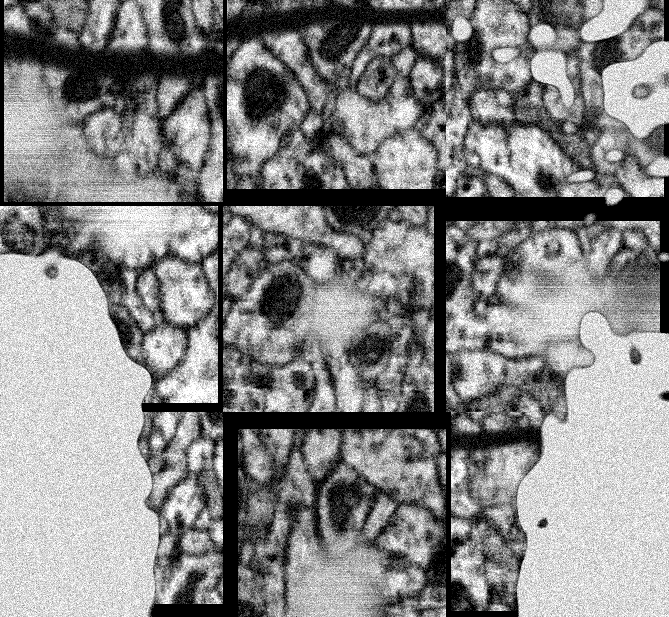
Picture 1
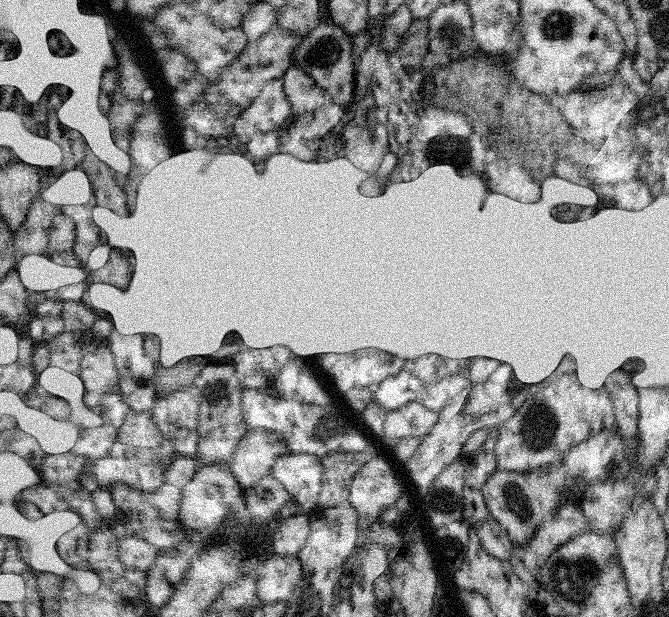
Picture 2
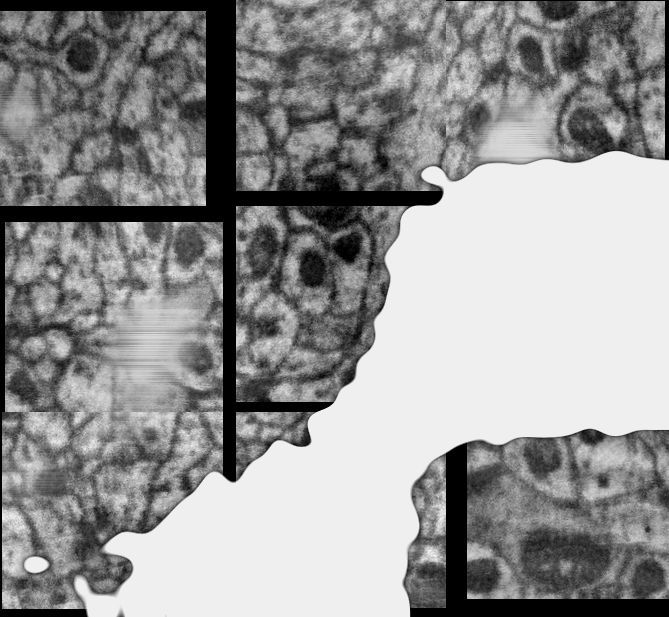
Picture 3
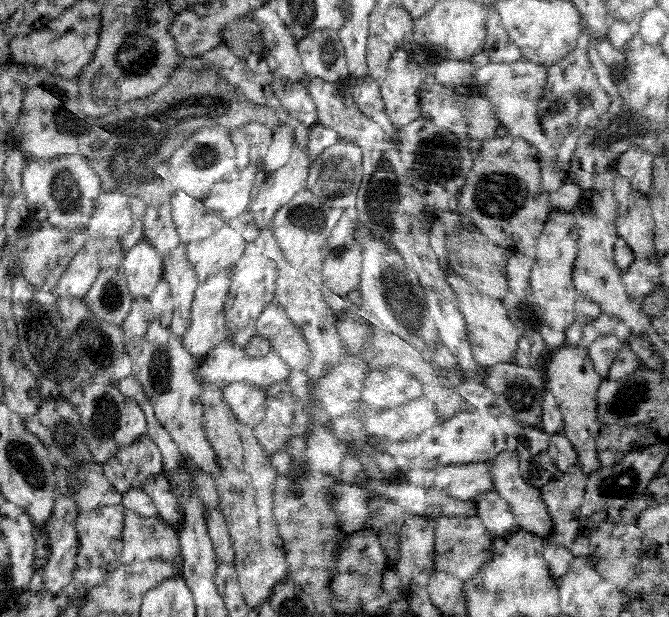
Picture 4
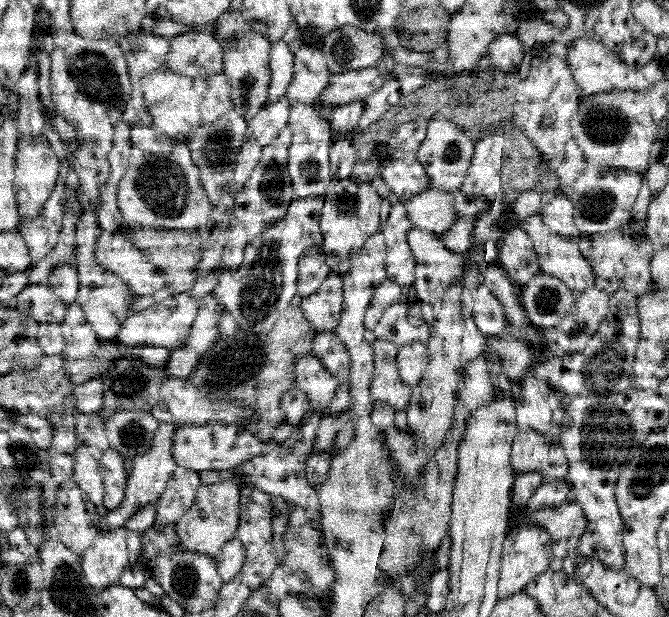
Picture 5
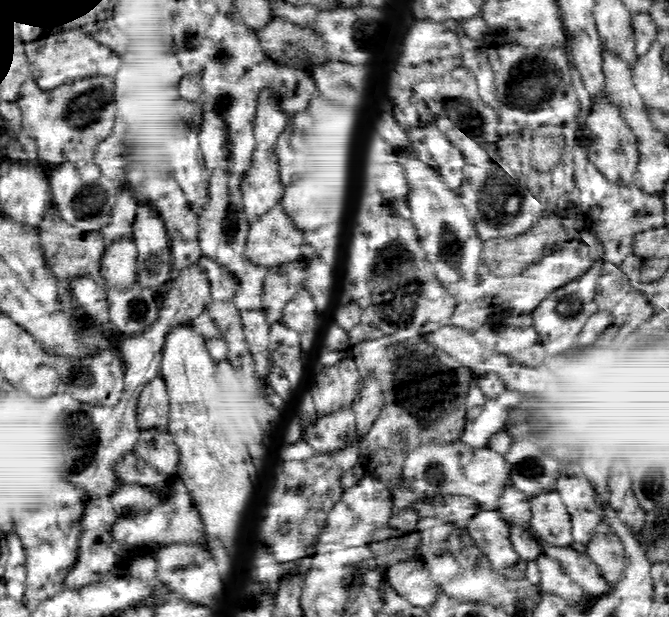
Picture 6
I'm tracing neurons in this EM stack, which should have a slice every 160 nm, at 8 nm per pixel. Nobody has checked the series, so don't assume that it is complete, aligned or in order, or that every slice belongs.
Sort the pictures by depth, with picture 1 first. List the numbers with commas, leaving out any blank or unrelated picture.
1, 2, 3, 4, 5, 6

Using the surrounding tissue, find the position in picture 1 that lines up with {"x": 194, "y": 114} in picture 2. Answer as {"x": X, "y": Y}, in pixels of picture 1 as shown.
{"x": 231, "y": 321}

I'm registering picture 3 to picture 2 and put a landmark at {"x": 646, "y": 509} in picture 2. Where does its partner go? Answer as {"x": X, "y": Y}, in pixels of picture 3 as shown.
{"x": 659, "y": 67}

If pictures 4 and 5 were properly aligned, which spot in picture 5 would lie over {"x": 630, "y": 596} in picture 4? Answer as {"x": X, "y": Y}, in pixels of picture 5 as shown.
{"x": 65, "y": 566}

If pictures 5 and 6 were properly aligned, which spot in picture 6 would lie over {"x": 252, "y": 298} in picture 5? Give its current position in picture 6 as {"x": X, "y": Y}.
{"x": 411, "y": 315}

